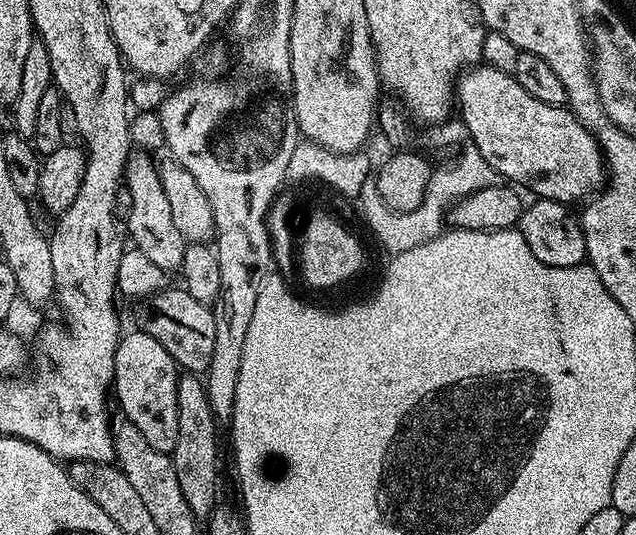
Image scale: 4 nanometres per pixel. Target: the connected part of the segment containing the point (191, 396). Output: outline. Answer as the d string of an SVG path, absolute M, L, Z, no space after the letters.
M185 373L178 376L177 410L179 411L179 439L175 442L171 454L175 476L179 478L179 487L183 491L183 497L187 499L187 507L191 507L191 511L198 519L208 519L219 504L219 498L217 498L217 484L221 481L220 475L217 474L217 428L219 428L219 422L211 411L205 382L198 374Z

